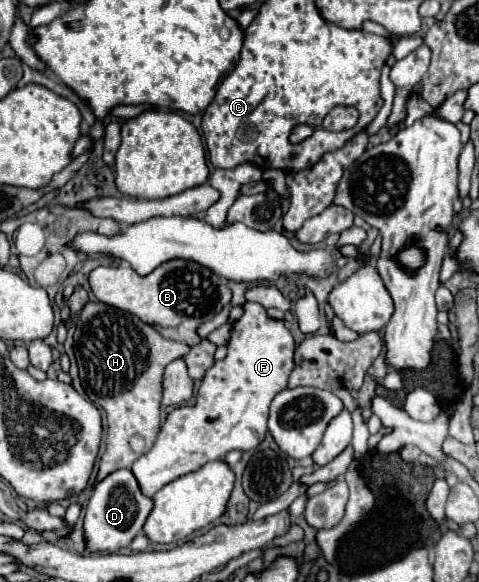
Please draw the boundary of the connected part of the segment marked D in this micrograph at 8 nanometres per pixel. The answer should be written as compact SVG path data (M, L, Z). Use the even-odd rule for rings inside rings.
M129 468L111 472L95 486L95 492L87 504L85 524L83 524L87 536L87 550L97 554L101 550L115 552L119 548L129 546L131 540L141 532L151 510L153 510L153 498L141 494L137 478L133 478L133 472Z

